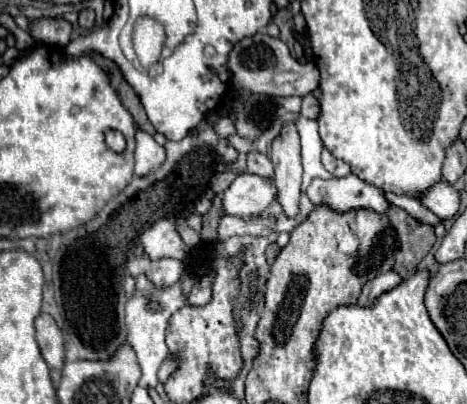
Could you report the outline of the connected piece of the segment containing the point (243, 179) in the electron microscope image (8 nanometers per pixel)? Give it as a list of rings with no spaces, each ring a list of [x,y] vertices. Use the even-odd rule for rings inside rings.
[[[242,172],[222,196],[222,214],[248,220],[262,214],[274,200],[276,190],[272,190],[272,180]]]

